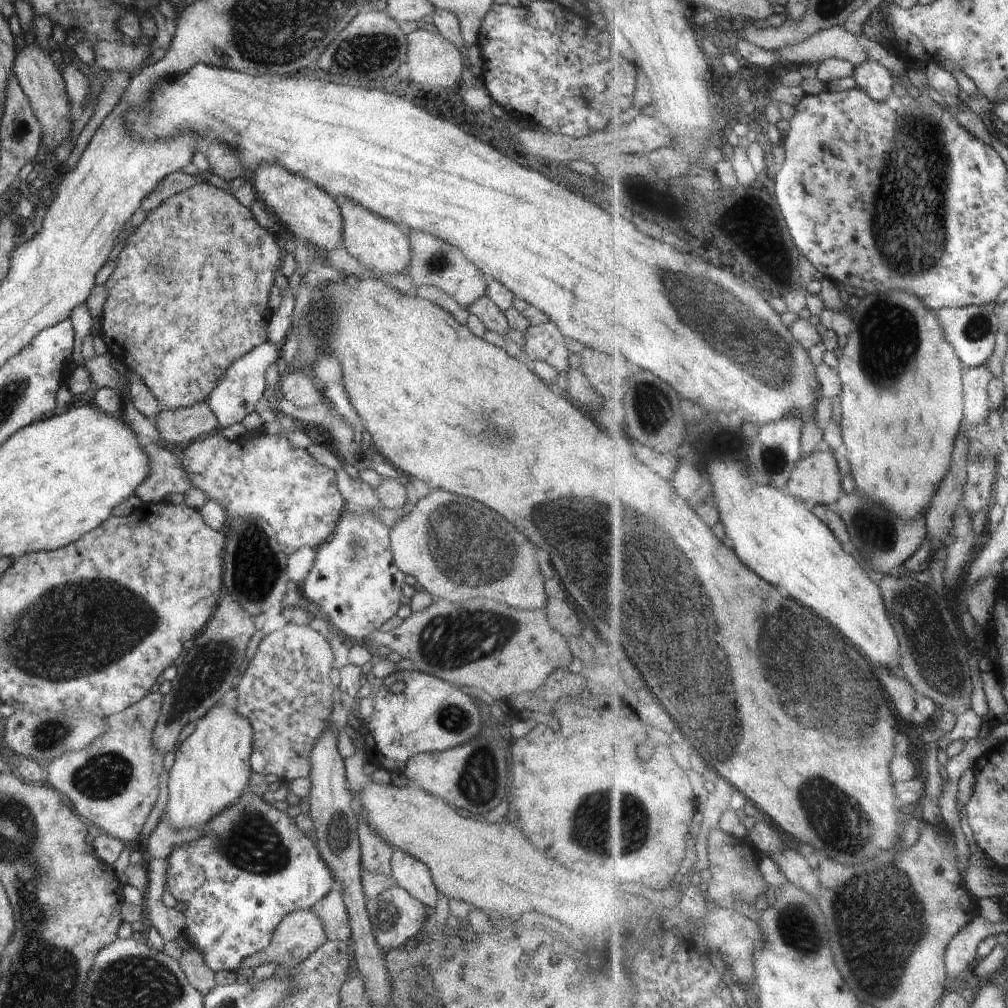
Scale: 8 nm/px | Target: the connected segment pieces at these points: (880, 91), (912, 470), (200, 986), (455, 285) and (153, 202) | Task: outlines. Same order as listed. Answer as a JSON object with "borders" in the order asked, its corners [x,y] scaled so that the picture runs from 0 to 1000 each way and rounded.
{"borders":[[[[861,60],[850,65],[848,73],[852,87],[857,88],[867,99],[880,100],[889,90],[889,77],[873,62]]],[[[904,289],[864,291],[854,298],[845,314],[849,326],[843,329],[829,365],[837,378],[833,421],[848,486],[869,501],[906,519],[921,510],[943,467],[948,435],[955,427],[958,413],[955,373],[959,364],[939,336],[929,308],[923,307]]],[[[181,929],[175,933],[182,942],[180,950],[177,952],[181,959],[187,974],[196,983],[200,988],[206,986],[213,978],[211,962],[208,962],[202,954],[200,945],[190,938],[187,932]]],[[[404,230],[408,244],[406,267],[402,271],[411,284],[426,284],[436,286],[444,291],[455,303],[464,306],[472,297],[478,296],[483,287],[484,276],[468,261],[461,258],[455,247],[443,240],[433,238],[421,230]]],[[[179,170],[172,171],[164,175],[156,184],[151,188],[151,190],[143,195],[139,201],[138,207],[148,211],[153,208],[163,197],[173,192],[181,190],[189,185],[195,184],[196,181],[201,181],[198,176],[193,174],[185,174]]]]}

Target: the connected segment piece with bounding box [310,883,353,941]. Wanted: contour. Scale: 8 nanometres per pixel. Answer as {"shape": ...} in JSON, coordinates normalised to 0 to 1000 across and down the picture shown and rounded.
{"shape":[[[337,876],[330,877],[327,885],[308,902],[319,914],[325,934],[345,934],[350,929],[346,907],[338,888],[339,880]]]}

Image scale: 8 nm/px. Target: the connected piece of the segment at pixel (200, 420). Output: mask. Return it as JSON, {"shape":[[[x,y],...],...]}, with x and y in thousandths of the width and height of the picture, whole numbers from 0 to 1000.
{"shape":[[[206,398],[187,405],[162,406],[153,417],[159,440],[190,438],[215,425],[215,413],[206,405]]]}

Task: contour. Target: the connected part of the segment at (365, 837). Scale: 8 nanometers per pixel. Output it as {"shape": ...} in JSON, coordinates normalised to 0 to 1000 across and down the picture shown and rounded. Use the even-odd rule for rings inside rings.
{"shape":[[[355,808],[356,840],[358,859],[365,865],[388,871],[388,849],[390,843],[360,815]]]}

